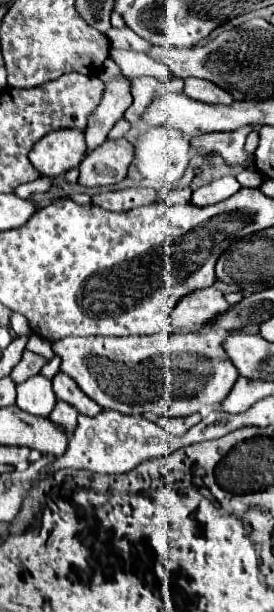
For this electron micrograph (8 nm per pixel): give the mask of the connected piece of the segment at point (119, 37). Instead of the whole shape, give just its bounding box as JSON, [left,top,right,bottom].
[106,28,152,52]

